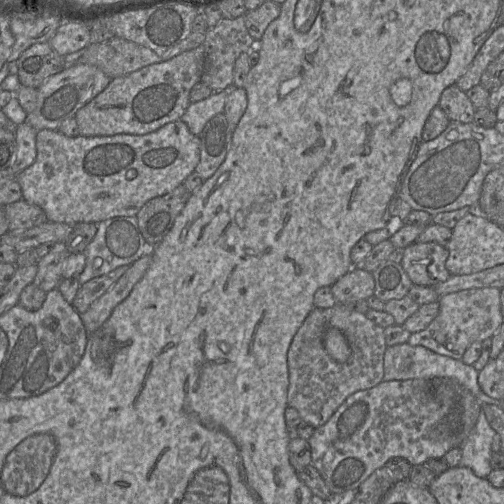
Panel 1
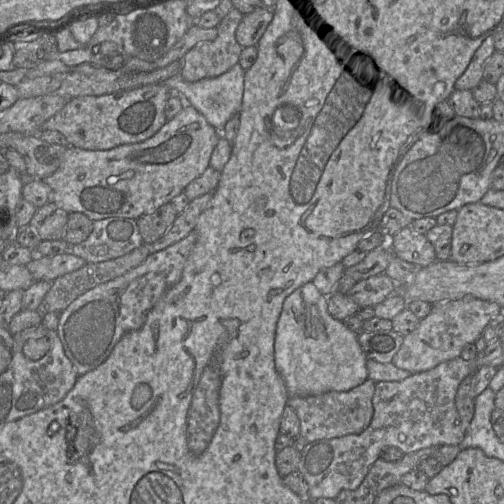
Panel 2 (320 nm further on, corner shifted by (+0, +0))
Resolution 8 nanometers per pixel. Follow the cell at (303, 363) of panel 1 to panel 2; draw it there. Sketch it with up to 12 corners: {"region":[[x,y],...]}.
{"region":[[376,382],[290,397],[300,435],[314,442],[361,433]]}

